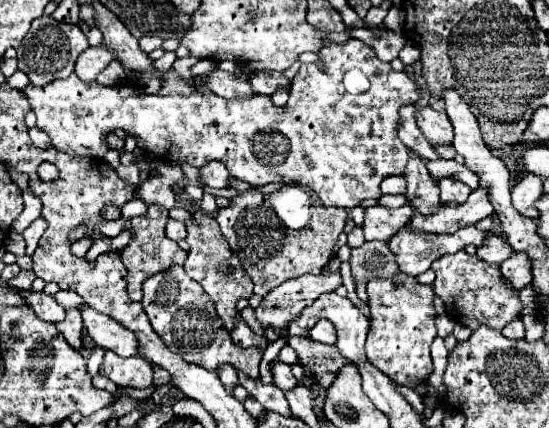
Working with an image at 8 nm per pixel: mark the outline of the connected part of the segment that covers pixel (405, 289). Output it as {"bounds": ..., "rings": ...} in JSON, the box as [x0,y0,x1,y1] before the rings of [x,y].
{"bounds":[366,273,436,389],"rings":[[[396,273],[394,277],[388,279],[372,279],[366,285],[368,293],[368,307],[370,307],[370,331],[366,339],[366,355],[372,365],[376,365],[382,373],[386,373],[394,383],[406,385],[414,389],[422,381],[426,381],[432,373],[432,357],[430,357],[430,345],[436,337],[436,311],[432,305],[434,291],[430,285],[418,283],[418,279],[406,275],[406,273]]]}

